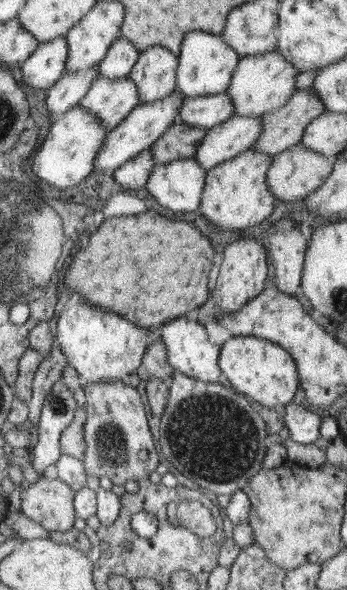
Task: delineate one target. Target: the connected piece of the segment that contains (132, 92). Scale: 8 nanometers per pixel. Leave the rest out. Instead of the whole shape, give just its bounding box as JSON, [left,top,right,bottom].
[79,76,140,128]

